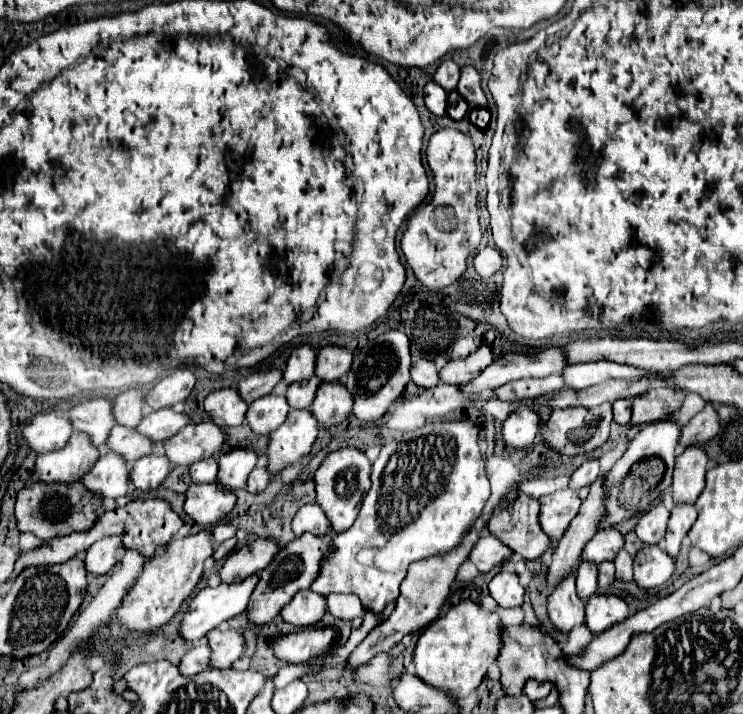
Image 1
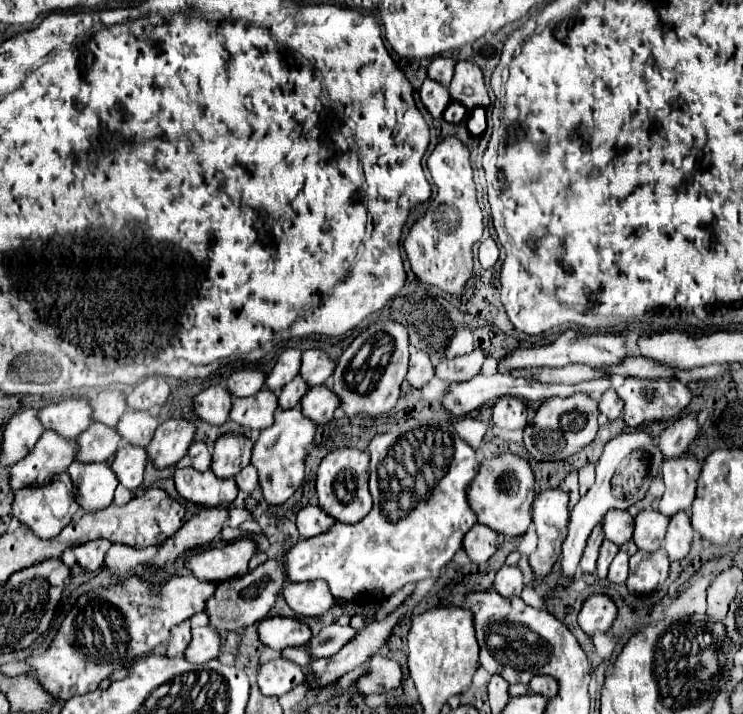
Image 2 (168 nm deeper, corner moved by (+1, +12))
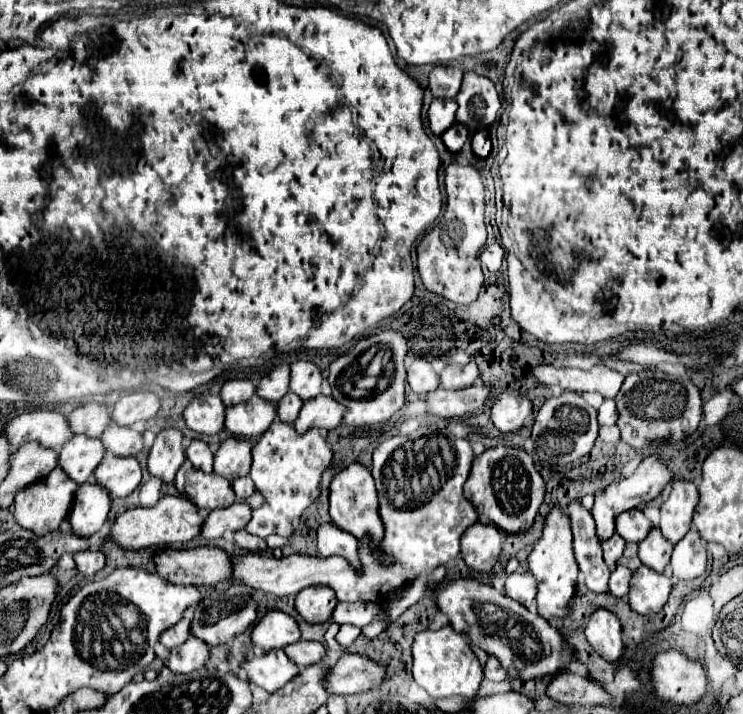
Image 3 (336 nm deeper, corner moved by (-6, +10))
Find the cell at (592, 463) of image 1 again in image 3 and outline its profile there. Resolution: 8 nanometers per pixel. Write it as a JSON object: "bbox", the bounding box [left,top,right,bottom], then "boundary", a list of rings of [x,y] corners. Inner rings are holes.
{"bbox":[569,500,609,592],"boundary":[[[573,500],[569,504],[569,516],[571,516],[575,558],[583,574],[583,580],[593,592],[607,592],[609,568],[603,562],[601,546],[595,538],[593,516],[587,508],[583,508],[581,500]]]}

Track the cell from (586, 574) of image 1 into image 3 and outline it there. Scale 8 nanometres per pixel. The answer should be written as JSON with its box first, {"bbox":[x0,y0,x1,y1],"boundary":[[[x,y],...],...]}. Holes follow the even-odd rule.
{"bbox":[591,454,673,544],"boundary":[[[651,454],[651,456],[643,458],[639,468],[629,478],[621,478],[619,482],[613,482],[611,486],[607,486],[607,490],[601,496],[595,498],[595,506],[591,510],[591,514],[595,518],[595,524],[597,524],[597,540],[599,540],[599,544],[603,544],[605,540],[609,540],[615,534],[615,518],[621,512],[631,510],[631,508],[635,508],[639,504],[651,502],[653,498],[657,498],[661,494],[661,490],[667,484],[671,484],[671,480],[673,480],[673,470],[667,466],[663,456],[661,454]]]}

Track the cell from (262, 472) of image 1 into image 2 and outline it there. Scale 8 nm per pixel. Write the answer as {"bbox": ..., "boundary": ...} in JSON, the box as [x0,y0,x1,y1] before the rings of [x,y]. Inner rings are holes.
{"bbox":[234,466,258,494],"boundary":[[[246,466],[242,472],[238,472],[234,476],[234,480],[236,480],[236,484],[238,484],[238,488],[242,492],[248,492],[250,494],[252,490],[258,488],[258,474],[256,474],[256,470],[252,466]]]}

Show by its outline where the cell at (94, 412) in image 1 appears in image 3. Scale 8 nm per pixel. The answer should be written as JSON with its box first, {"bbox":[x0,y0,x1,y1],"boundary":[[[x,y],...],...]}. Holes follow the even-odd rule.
{"bbox":[3,410,75,450],"boundary":[[[53,410],[25,412],[13,418],[3,432],[9,436],[9,442],[13,442],[13,446],[21,446],[23,442],[37,440],[53,450],[59,450],[65,442],[69,442],[75,436],[67,416]]]}

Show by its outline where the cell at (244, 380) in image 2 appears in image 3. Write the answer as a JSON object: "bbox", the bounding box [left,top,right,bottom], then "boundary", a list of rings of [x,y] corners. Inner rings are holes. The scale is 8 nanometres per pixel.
{"bbox":[221,378,255,406],"boundary":[[[247,378],[229,380],[221,388],[221,398],[223,398],[225,406],[235,406],[235,404],[247,402],[253,394],[255,394],[255,384],[251,380],[247,380]]]}

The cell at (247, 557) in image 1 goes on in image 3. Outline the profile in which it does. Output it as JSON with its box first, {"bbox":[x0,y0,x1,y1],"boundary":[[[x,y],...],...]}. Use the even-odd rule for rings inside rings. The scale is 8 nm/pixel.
{"bbox":[155,546,233,586],"boundary":[[[197,546],[187,550],[167,548],[155,556],[155,568],[157,568],[157,574],[183,586],[215,586],[219,582],[233,580],[233,562],[229,560],[231,560],[231,554],[227,554],[217,546]]]}

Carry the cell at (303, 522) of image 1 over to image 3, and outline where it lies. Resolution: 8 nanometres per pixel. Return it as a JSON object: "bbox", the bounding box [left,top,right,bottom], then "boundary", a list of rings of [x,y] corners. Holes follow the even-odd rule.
{"bbox":[317,522,359,566],"boundary":[[[333,522],[321,524],[317,528],[317,550],[321,556],[343,556],[353,566],[359,566],[357,562],[357,538],[341,528],[337,528]]]}

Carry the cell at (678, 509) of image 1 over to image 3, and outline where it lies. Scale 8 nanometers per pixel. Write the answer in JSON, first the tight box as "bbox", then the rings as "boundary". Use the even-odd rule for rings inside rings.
{"bbox":[673,528,707,580],"boundary":[[[691,528],[673,548],[673,576],[679,580],[693,580],[705,572],[705,564],[707,556],[701,544],[701,536],[695,528]]]}

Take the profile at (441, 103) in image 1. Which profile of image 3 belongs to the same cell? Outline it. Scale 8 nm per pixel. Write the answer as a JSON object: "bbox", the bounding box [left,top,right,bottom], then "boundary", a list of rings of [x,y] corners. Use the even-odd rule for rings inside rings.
{"bbox":[429,98,457,136],"boundary":[[[433,98],[429,106],[429,128],[433,134],[441,136],[455,122],[457,102],[455,98]]]}

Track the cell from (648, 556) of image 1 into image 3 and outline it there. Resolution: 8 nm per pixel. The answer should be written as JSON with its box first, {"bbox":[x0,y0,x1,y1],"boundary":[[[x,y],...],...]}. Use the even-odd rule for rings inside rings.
{"bbox":[627,566,671,616],"boundary":[[[639,566],[631,578],[631,588],[627,594],[629,606],[643,616],[657,614],[669,600],[671,590],[671,576],[651,570],[649,566]]]}

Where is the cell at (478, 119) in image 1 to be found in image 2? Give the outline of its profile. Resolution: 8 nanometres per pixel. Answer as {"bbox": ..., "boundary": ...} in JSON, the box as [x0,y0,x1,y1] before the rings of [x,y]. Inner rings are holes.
{"bbox":[466,108,486,136],"boundary":[[[484,108],[472,110],[472,112],[468,114],[466,126],[468,126],[468,132],[470,132],[472,136],[482,136],[484,130],[486,130],[486,112],[484,112]]]}

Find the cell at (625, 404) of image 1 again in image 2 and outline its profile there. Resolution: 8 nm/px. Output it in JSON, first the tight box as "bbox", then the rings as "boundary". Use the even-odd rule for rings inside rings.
{"bbox":[598,390,624,420],"boundary":[[[606,390],[606,392],[602,394],[600,402],[598,402],[598,410],[600,410],[600,414],[608,416],[608,420],[616,420],[616,418],[620,418],[622,408],[624,408],[624,404],[622,404],[622,400],[618,398],[618,394],[616,394],[614,390]]]}

